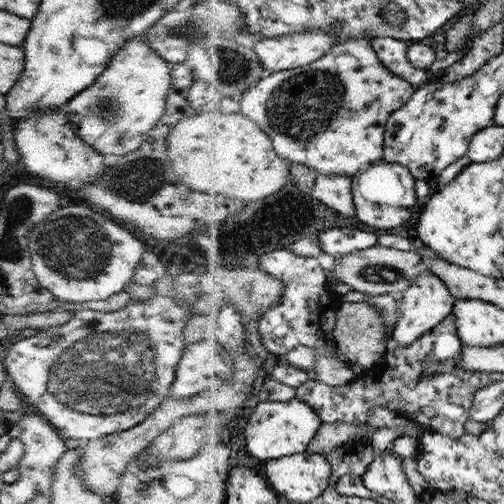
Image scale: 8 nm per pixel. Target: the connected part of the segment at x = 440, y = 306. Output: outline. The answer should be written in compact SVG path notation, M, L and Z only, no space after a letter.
M424 271L408 290L400 310L400 322L394 332L394 343L402 348L409 348L412 343L424 337L424 334L440 326L455 311L456 296L448 283L434 271Z

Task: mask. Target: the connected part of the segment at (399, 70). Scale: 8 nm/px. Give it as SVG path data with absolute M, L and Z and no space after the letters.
M394 37L372 38L371 41L383 63L404 79L418 85L434 78L434 71L421 69L412 64L408 56L411 42Z

